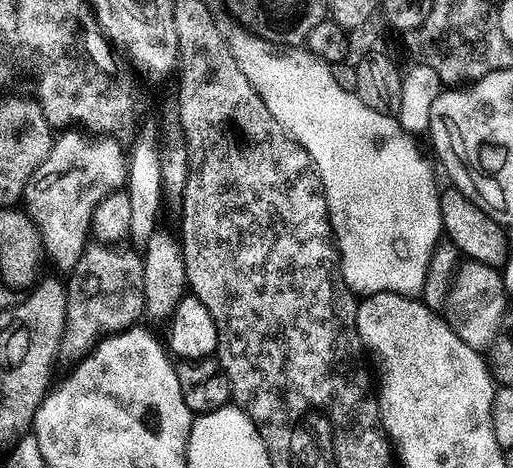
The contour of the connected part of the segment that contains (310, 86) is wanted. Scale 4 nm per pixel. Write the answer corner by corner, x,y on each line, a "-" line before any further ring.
233,22
233,25
226,30
225,44
229,47
226,48
227,54
237,63
239,70
243,70
243,74
247,74
247,82
251,82
253,89
263,98
263,102
267,106
267,110
271,110
275,122
279,122
281,129
295,142
299,142
303,146
303,150
307,150
307,154
313,159
313,167
316,168
317,176
321,179
321,185
325,191
329,225
333,228
333,239
345,285
354,294
360,294
362,297
374,296
380,292
394,292
400,296
420,297
423,290
423,278
427,274
427,262
433,253
434,245
442,237
443,229
441,226
439,187
437,188
436,182
433,181
432,170
429,169
428,164
421,158
421,154
417,150
417,144
413,141
416,139
410,133
401,129
401,124
396,116
380,116
375,110
371,110
371,106
363,106
363,102
356,94
342,90
334,81
330,65
308,50
302,50
297,46
290,47
288,50
278,50
268,40
261,40
240,22

